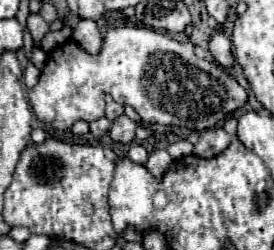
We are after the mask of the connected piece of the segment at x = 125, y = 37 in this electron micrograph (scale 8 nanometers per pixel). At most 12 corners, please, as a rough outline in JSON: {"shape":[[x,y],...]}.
{"shape":[[114,26],[56,46],[28,98],[68,132],[102,94],[144,122],[208,130],[248,100],[194,44]]}

